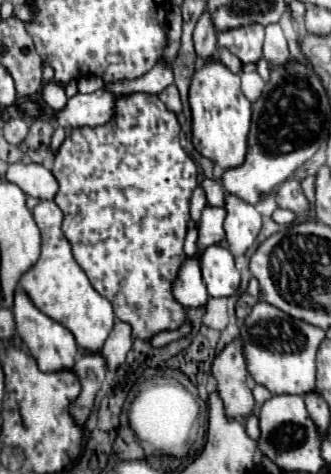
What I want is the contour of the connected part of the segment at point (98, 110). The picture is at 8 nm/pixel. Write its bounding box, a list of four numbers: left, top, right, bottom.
[57,88,117,130]

